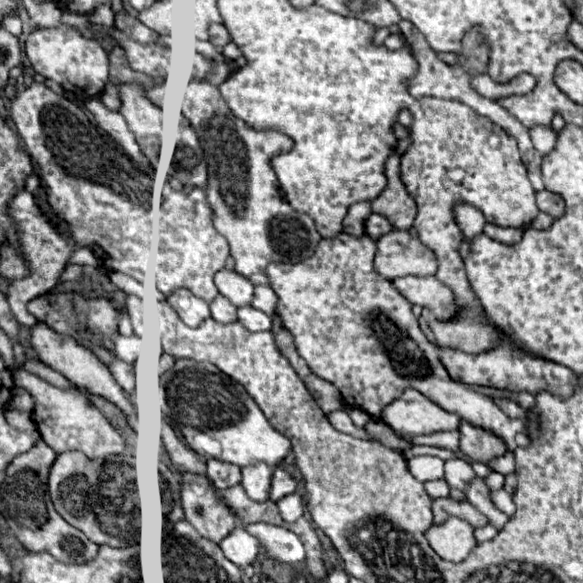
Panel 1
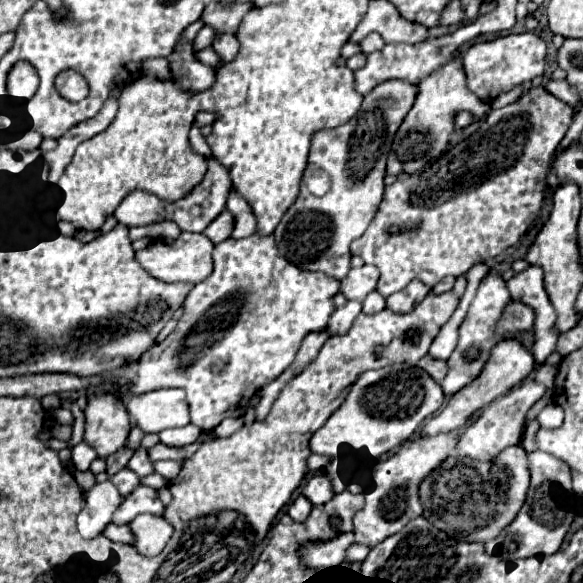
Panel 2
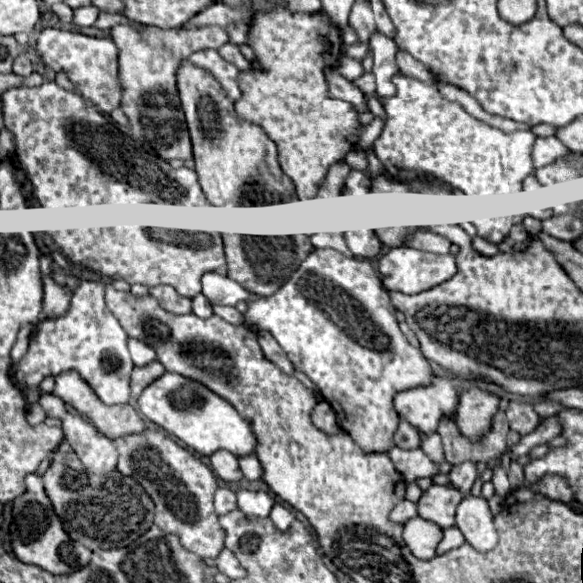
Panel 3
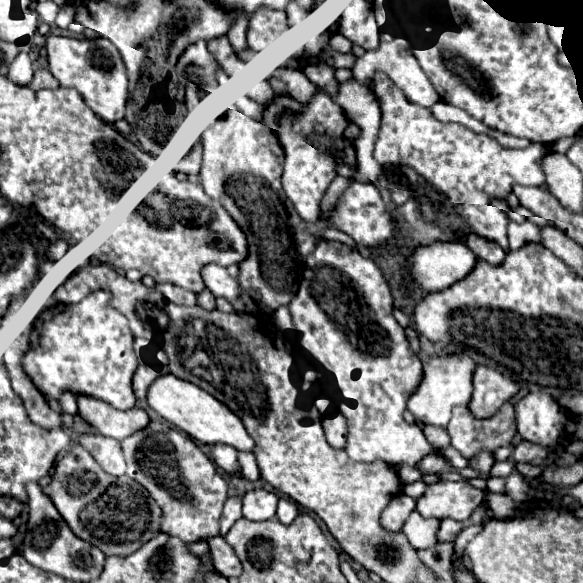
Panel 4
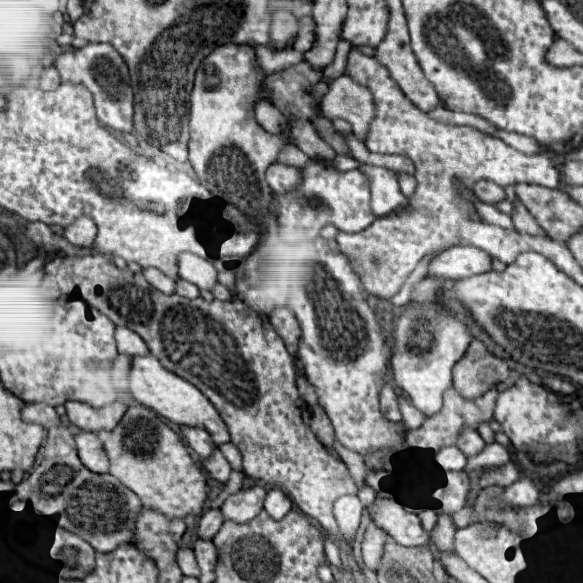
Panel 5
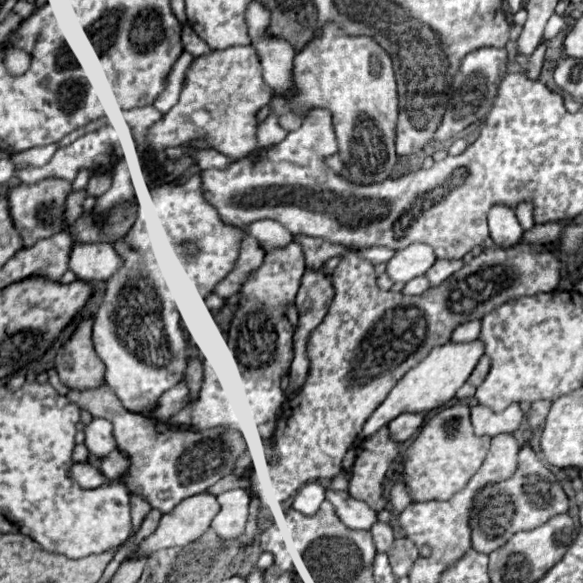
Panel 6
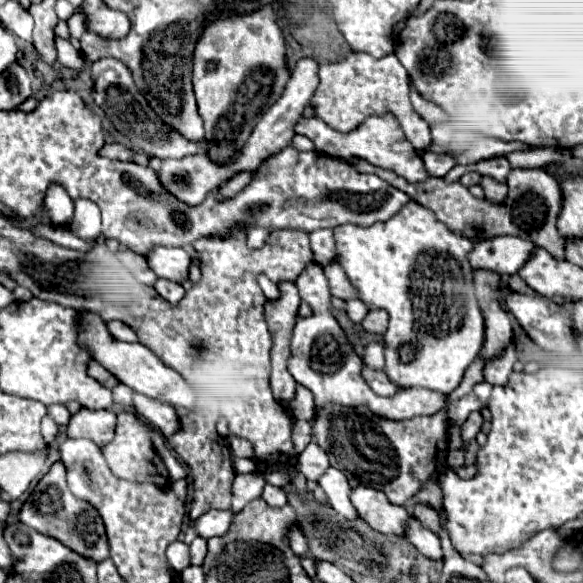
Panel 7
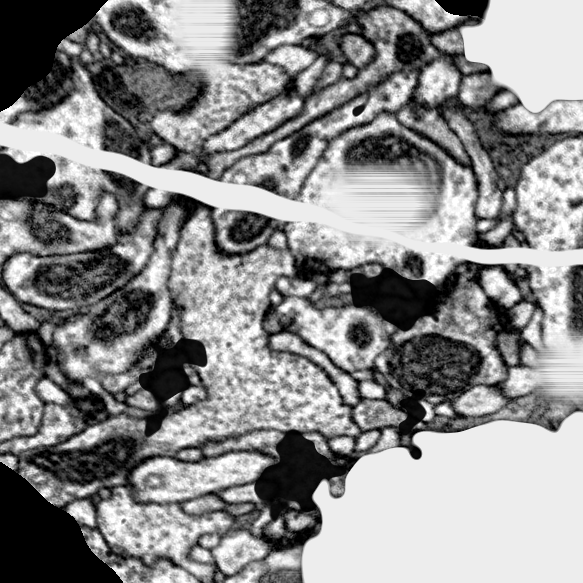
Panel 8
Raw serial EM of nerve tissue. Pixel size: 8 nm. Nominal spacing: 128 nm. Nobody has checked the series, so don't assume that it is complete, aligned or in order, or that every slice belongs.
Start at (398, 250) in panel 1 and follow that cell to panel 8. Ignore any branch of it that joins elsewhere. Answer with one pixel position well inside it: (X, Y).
(440, 80)

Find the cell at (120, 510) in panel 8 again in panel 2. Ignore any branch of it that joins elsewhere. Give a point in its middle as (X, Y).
(476, 336)

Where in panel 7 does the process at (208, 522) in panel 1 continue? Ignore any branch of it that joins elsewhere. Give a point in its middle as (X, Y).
(131, 456)

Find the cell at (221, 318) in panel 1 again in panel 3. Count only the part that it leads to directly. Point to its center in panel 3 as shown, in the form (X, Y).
(202, 308)

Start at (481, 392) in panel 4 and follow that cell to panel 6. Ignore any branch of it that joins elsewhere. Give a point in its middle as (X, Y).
(78, 366)

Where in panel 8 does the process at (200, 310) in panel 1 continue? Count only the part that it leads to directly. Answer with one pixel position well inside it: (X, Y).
(147, 399)

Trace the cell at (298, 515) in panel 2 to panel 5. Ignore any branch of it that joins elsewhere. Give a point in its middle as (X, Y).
(277, 504)

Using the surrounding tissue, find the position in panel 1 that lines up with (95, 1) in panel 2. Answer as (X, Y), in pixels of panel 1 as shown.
(497, 1)

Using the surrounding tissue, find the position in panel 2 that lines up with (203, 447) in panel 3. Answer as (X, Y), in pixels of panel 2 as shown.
(380, 440)

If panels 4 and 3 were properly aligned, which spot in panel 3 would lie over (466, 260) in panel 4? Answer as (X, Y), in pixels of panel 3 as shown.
(459, 267)

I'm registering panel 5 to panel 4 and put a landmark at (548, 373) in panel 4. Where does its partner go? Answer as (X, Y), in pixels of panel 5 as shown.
(534, 364)

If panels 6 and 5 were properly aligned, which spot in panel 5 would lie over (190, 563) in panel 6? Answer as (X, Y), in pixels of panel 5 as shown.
(387, 561)

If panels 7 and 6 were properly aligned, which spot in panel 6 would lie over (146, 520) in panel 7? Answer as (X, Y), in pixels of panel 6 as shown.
(439, 519)

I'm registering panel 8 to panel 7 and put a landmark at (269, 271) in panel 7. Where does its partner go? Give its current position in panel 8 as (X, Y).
(259, 309)

